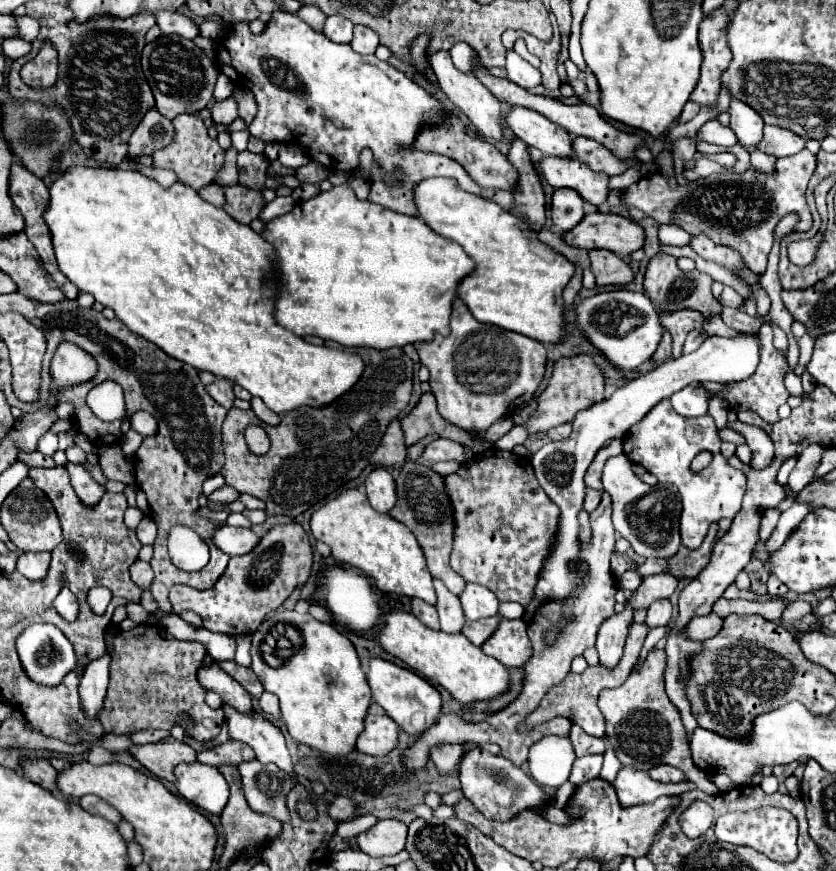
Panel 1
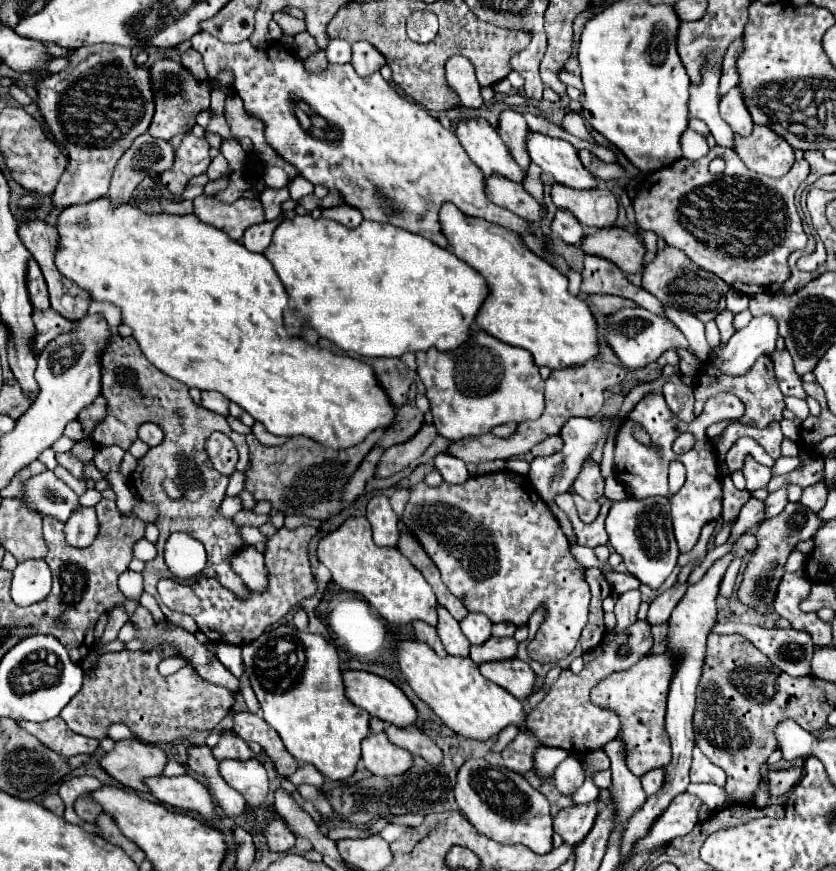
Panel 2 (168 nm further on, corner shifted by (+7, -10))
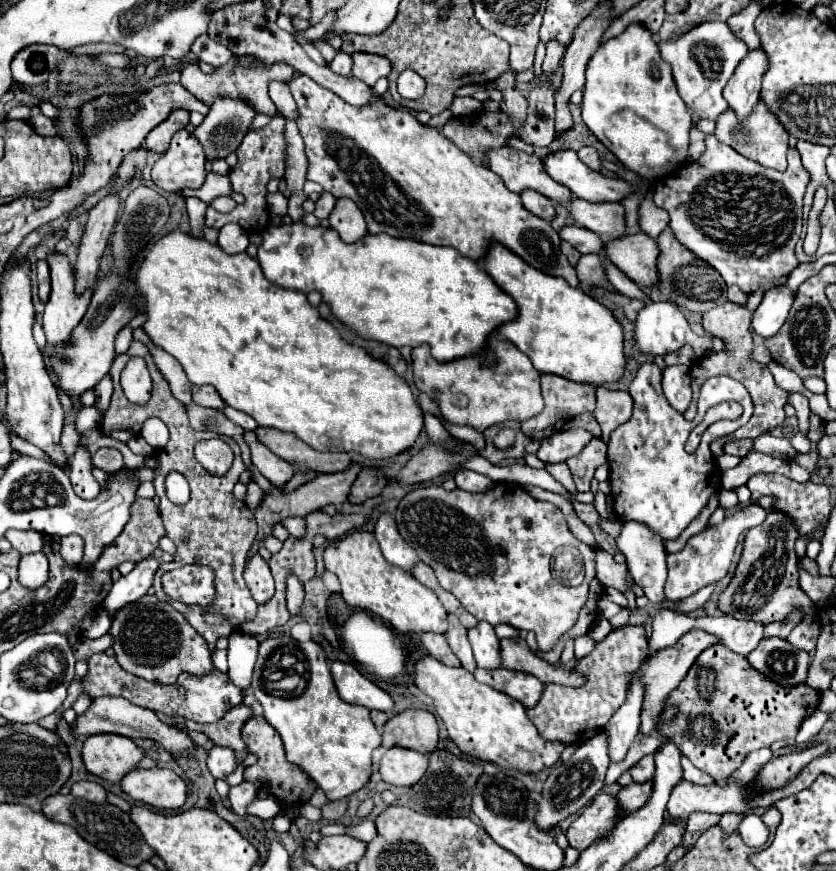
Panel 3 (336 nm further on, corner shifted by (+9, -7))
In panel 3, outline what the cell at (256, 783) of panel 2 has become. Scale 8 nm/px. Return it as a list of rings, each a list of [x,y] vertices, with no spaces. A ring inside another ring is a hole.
[[[214,745],[208,751],[208,769],[216,779],[224,779],[226,775],[230,775],[238,765],[236,753],[226,749],[226,747],[218,747]]]

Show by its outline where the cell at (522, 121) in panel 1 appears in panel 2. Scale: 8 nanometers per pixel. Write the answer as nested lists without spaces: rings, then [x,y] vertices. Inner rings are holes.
[[[528,132],[528,154],[534,164],[552,174],[558,184],[572,188],[594,188],[598,182],[582,166],[576,148],[560,138],[552,138],[540,132]]]

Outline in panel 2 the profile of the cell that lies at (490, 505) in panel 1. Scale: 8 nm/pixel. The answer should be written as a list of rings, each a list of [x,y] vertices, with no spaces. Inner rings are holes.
[[[500,470],[470,476],[462,484],[442,482],[436,488],[420,482],[410,492],[402,522],[420,540],[428,556],[434,560],[446,588],[456,598],[460,598],[468,610],[482,612],[492,622],[510,622],[514,626],[524,626],[530,614],[540,604],[546,606],[552,616],[546,616],[542,624],[542,636],[536,636],[527,647],[532,660],[540,664],[558,662],[574,650],[580,632],[588,620],[590,590],[582,576],[584,566],[580,566],[570,556],[570,542],[566,534],[562,532],[556,516],[550,512],[546,502],[536,494],[528,478],[508,470]]]

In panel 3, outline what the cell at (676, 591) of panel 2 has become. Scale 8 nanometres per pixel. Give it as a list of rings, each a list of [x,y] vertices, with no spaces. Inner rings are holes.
[[[754,503],[744,505],[738,511],[734,511],[734,515],[728,515],[722,523],[706,527],[702,533],[690,537],[682,551],[670,553],[666,557],[666,565],[668,565],[666,597],[670,601],[680,601],[680,599],[686,599],[686,597],[694,595],[702,587],[720,581],[728,573],[730,561],[732,561],[732,555],[734,555],[734,547],[738,543],[740,533],[744,533],[746,529],[752,529],[758,523],[762,523],[766,519],[766,515],[768,515],[768,511],[764,511],[762,507],[758,507]]]

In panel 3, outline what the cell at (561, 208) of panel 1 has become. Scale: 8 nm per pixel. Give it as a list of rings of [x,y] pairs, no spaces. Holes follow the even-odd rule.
[[[570,225],[570,227],[564,227],[560,231],[560,237],[568,243],[572,243],[582,255],[586,253],[600,253],[604,249],[604,241],[600,235],[588,231],[588,229],[580,229],[576,225]]]

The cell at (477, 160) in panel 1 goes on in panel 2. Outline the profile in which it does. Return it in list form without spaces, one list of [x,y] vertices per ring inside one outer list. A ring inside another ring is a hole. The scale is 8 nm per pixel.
[[[500,174],[486,176],[486,194],[492,202],[528,218],[530,222],[538,222],[542,218],[540,204],[524,190],[524,186],[508,178],[500,178]]]

